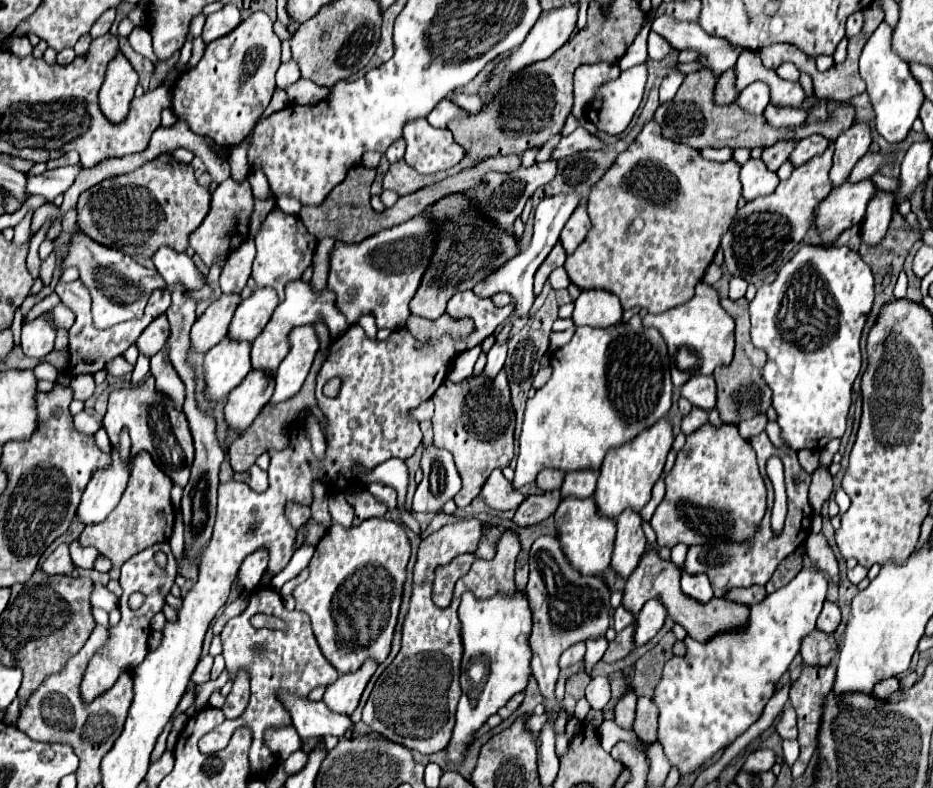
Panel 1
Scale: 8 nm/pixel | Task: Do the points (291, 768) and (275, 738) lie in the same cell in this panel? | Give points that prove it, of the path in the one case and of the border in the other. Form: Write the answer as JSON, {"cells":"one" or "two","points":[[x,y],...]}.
{"cells":"two","points":[[281,762],[284,762],[286,759],[288,759],[290,755],[292,755],[292,753],[295,753],[296,751],[299,751],[302,748]]}

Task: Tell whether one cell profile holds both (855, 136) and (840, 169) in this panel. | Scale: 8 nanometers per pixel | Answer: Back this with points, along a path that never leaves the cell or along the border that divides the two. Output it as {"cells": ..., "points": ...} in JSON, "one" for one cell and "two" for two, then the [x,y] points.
{"cells":"one","points":[[854,153]]}

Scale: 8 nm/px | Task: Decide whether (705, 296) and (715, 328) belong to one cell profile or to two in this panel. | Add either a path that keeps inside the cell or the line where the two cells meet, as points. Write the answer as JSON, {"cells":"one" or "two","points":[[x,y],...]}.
{"cells":"one","points":[[711,312]]}

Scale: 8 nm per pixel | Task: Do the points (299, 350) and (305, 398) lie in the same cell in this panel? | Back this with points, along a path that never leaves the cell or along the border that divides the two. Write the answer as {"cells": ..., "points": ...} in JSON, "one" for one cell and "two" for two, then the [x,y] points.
{"cells":"two","points":[[269,404],[280,404],[282,401],[287,401],[289,398],[296,396],[296,393],[300,392],[300,389],[302,388],[302,385],[304,383]]}

